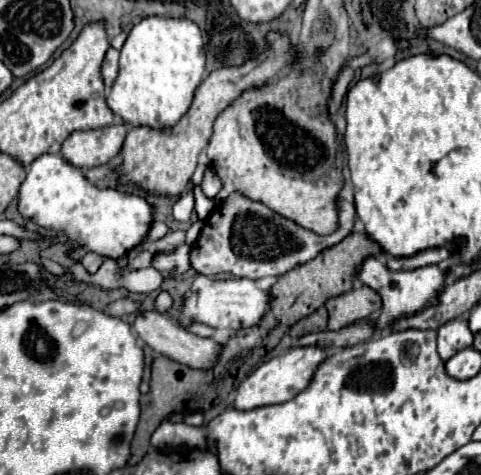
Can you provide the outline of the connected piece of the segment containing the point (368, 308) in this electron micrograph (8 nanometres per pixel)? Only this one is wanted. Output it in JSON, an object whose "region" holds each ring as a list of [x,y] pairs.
{"region":[[[360,287],[328,299],[326,309],[330,315],[328,329],[338,331],[346,325],[352,325],[360,319],[368,319],[370,315],[378,313],[382,309],[382,299],[374,289]]]}

